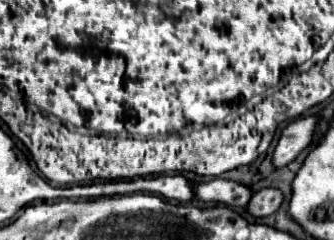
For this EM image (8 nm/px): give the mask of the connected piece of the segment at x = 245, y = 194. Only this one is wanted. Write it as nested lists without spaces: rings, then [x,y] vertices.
[[[213,179],[203,185],[195,187],[195,199],[201,203],[223,203],[227,207],[245,207],[251,199],[251,189],[235,183],[235,181],[225,181],[225,179]]]

